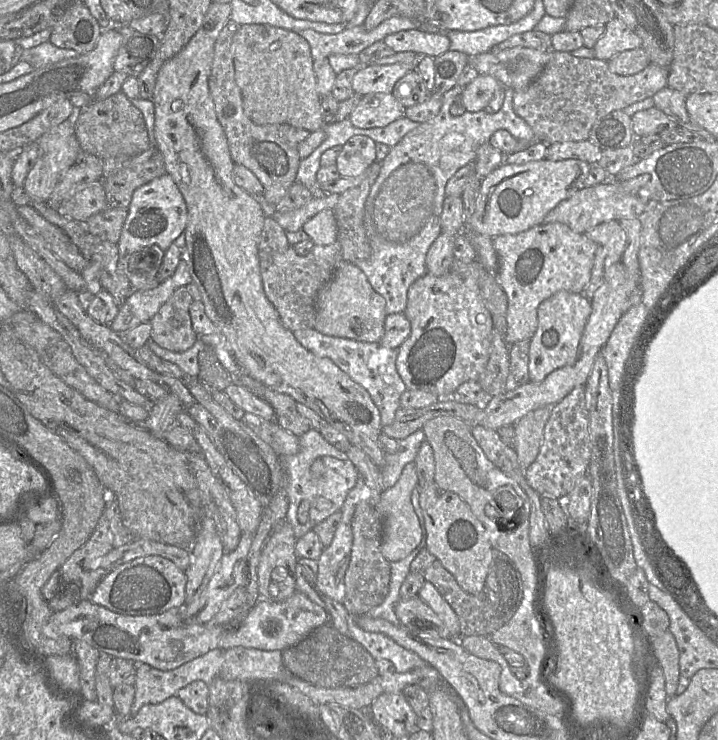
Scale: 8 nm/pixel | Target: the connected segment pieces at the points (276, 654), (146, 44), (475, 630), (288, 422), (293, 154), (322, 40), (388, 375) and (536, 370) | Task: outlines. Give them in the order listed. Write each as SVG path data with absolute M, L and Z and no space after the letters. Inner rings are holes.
M234 647L231 649L213 649L180 667L162 671L145 663L134 663L136 669L135 699L130 717L134 717L146 704L159 704L176 696L177 692L190 683L200 680L208 685L217 677L227 681L240 680L248 682L255 679L271 679L287 683L292 675L284 666L282 651L264 651L254 648Z
M127 24L113 26L116 26L122 36L121 45L113 62L114 70L138 77L157 54L160 37L142 34Z
M495 548L491 550L491 562L484 587L478 594L465 592L437 559L426 568L423 575L425 581L434 585L456 613L461 636L490 636L512 618L522 600L522 579L519 571L508 556Z
M233 373L232 384L243 386L256 396L267 401L275 412L275 421L288 432L299 437L310 428L310 422L296 408L296 401L289 395L276 392L247 373Z
M229 20L223 27L214 46L211 73L208 78L209 92L214 102L217 119L227 138L234 164L248 168L261 182L263 198L267 204L277 207L290 187L296 182L300 161L299 145L311 132L289 124L259 125L246 116L242 94L235 81L235 69L231 53L232 40L241 25Z
M394 15L384 21L372 30L366 30L362 25L353 28L345 28L343 31L336 34L320 33L312 29L304 29L294 31L300 36L305 38L311 48L311 56L313 61L328 58L332 54L354 54L358 55L363 49L372 45L377 41L383 41L383 39L389 35L403 30L420 29L420 18L410 19L401 15Z
M314 328L293 331L296 340L307 350L319 357L328 357L354 382L369 393L380 412L382 426L390 425L400 405L400 396L407 389L396 369L398 349L382 346L379 342L363 342L350 338L328 336Z
M560 290L540 303L538 306L538 327L530 342L530 382L541 382L551 372L575 361L578 346L591 311L591 300L584 294L567 290Z

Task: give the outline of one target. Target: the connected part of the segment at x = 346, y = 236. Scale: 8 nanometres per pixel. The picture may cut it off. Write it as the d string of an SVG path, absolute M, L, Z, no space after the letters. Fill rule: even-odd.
M376 160L365 173L365 178L357 187L351 188L339 196L334 208L337 221L338 238L342 259L354 263L368 259L371 246L364 227L364 208L371 186L375 182L381 167Z

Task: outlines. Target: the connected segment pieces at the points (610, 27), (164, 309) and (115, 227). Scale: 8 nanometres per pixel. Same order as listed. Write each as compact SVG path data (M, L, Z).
M614 17L605 25L605 32L593 47L595 57L608 61L619 53L640 48L641 38L628 26Z
M187 286L177 288L150 320L150 339L170 351L191 348L198 338L189 314L192 301Z
M109 207L90 216L86 220L86 226L90 234L117 244L127 215L128 209Z

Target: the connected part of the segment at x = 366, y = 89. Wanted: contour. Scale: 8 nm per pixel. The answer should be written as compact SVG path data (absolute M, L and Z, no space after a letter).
M417 62L363 65L353 77L352 88L354 93L362 96L372 93L392 93L397 81L413 70L417 70Z

